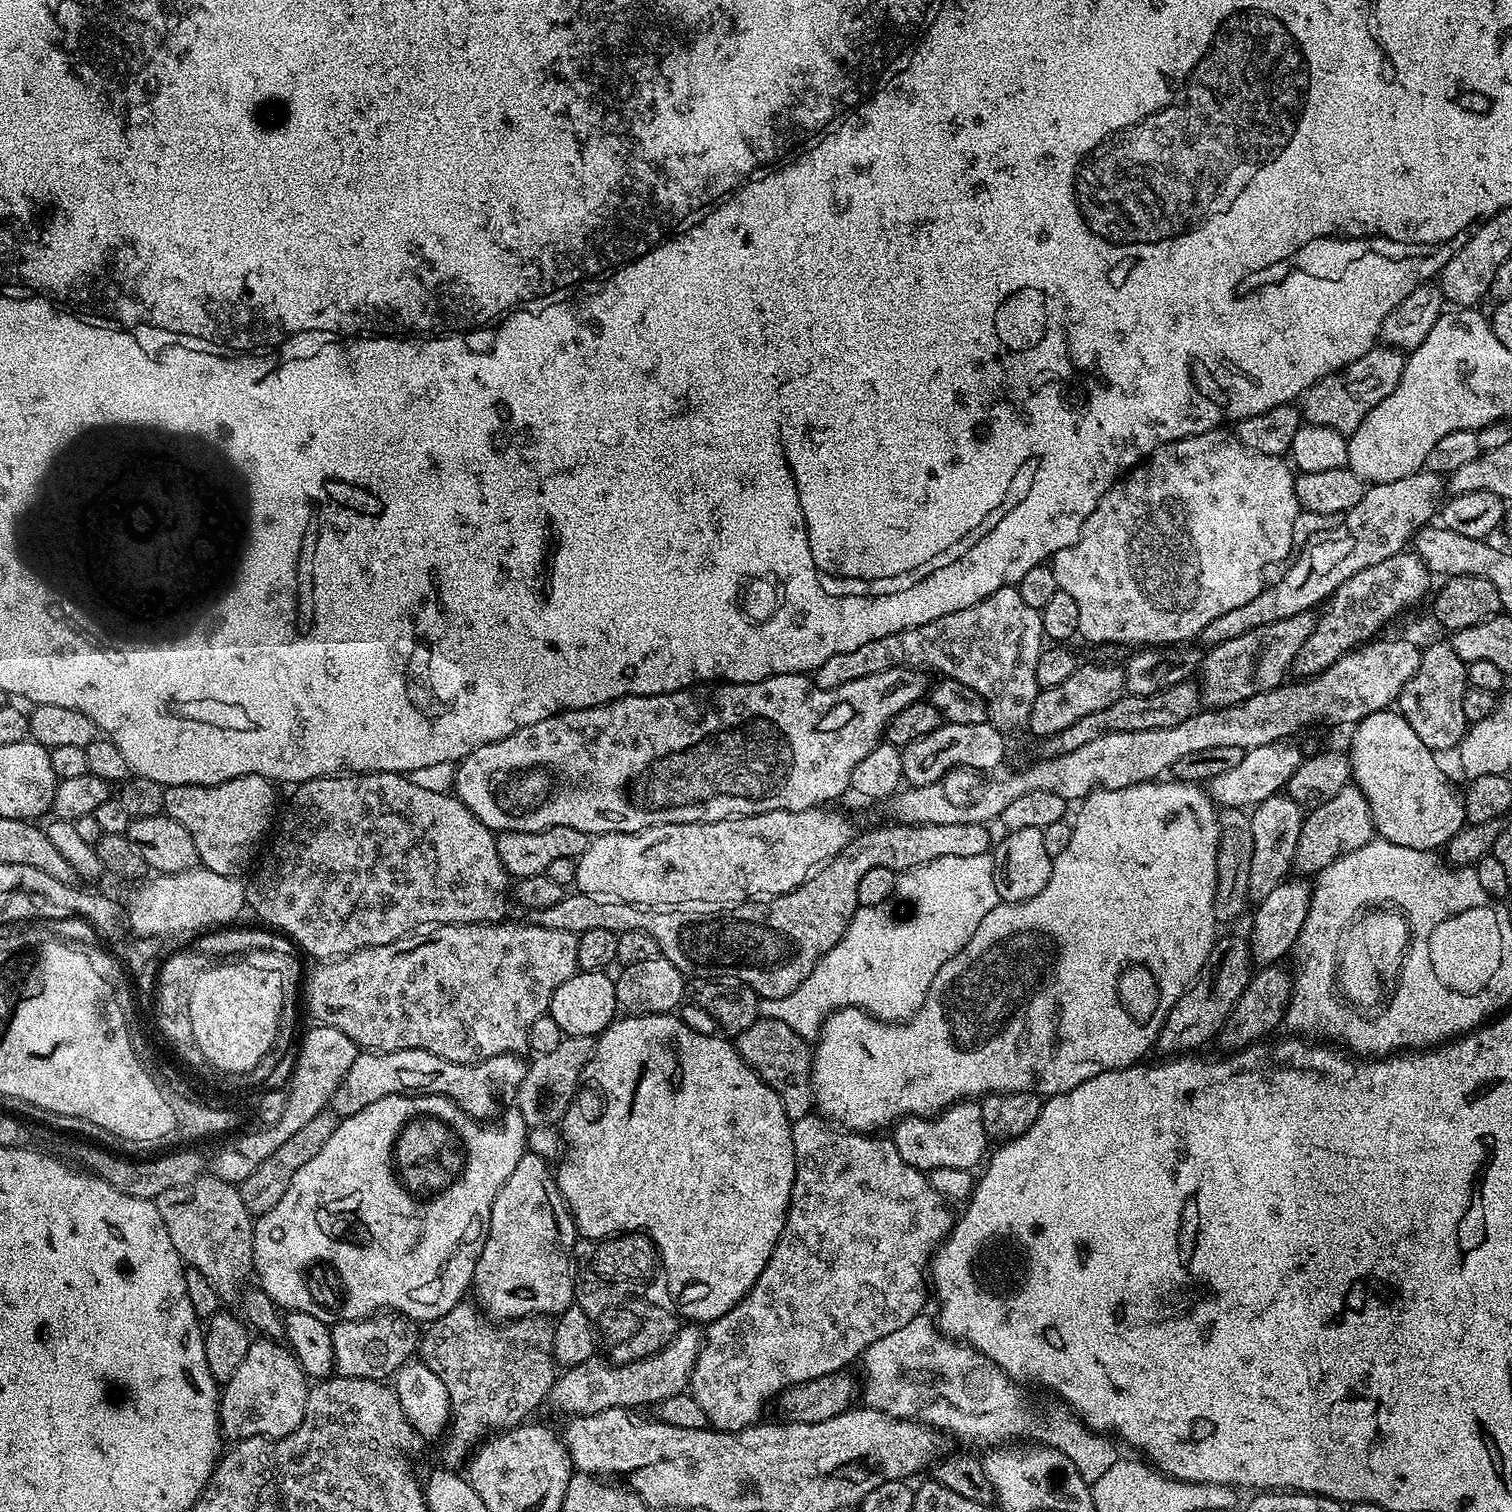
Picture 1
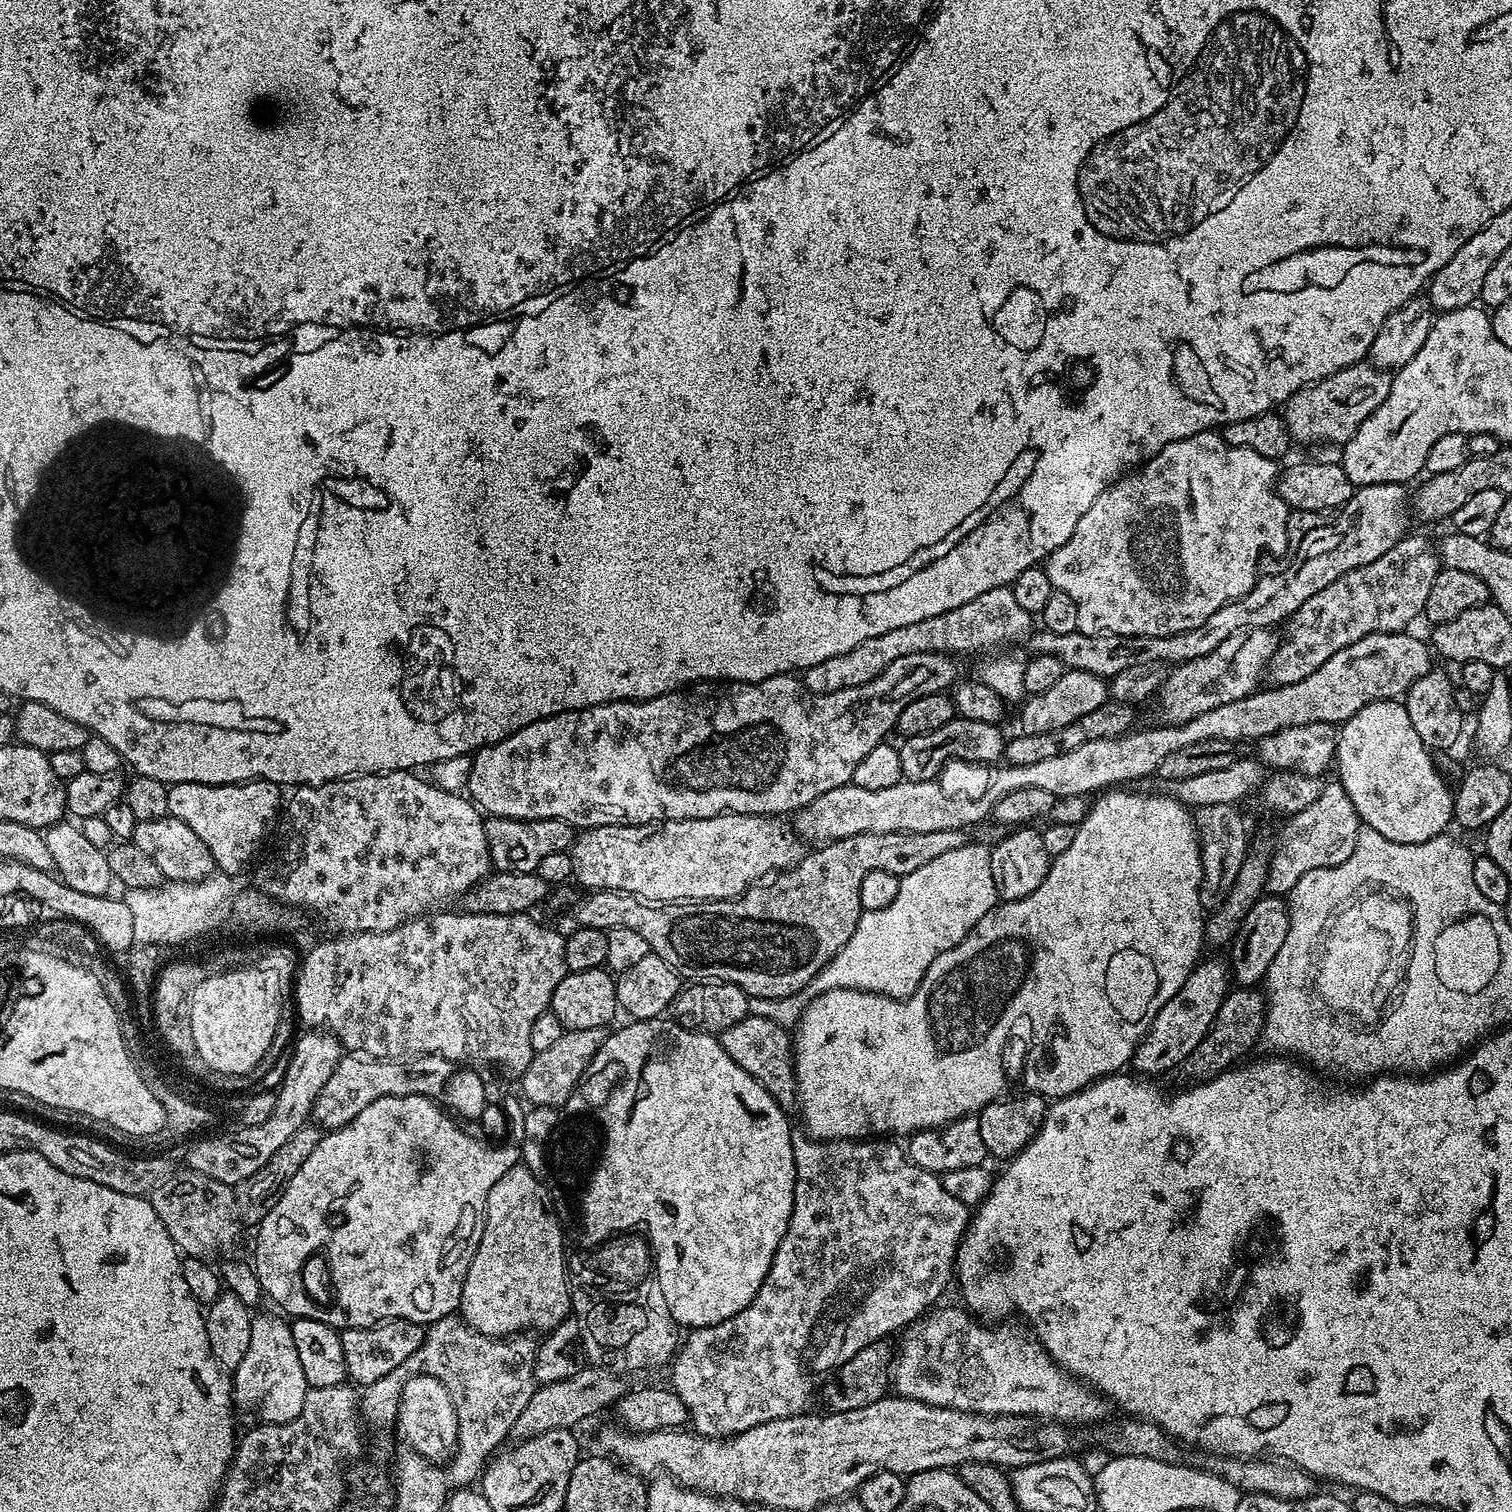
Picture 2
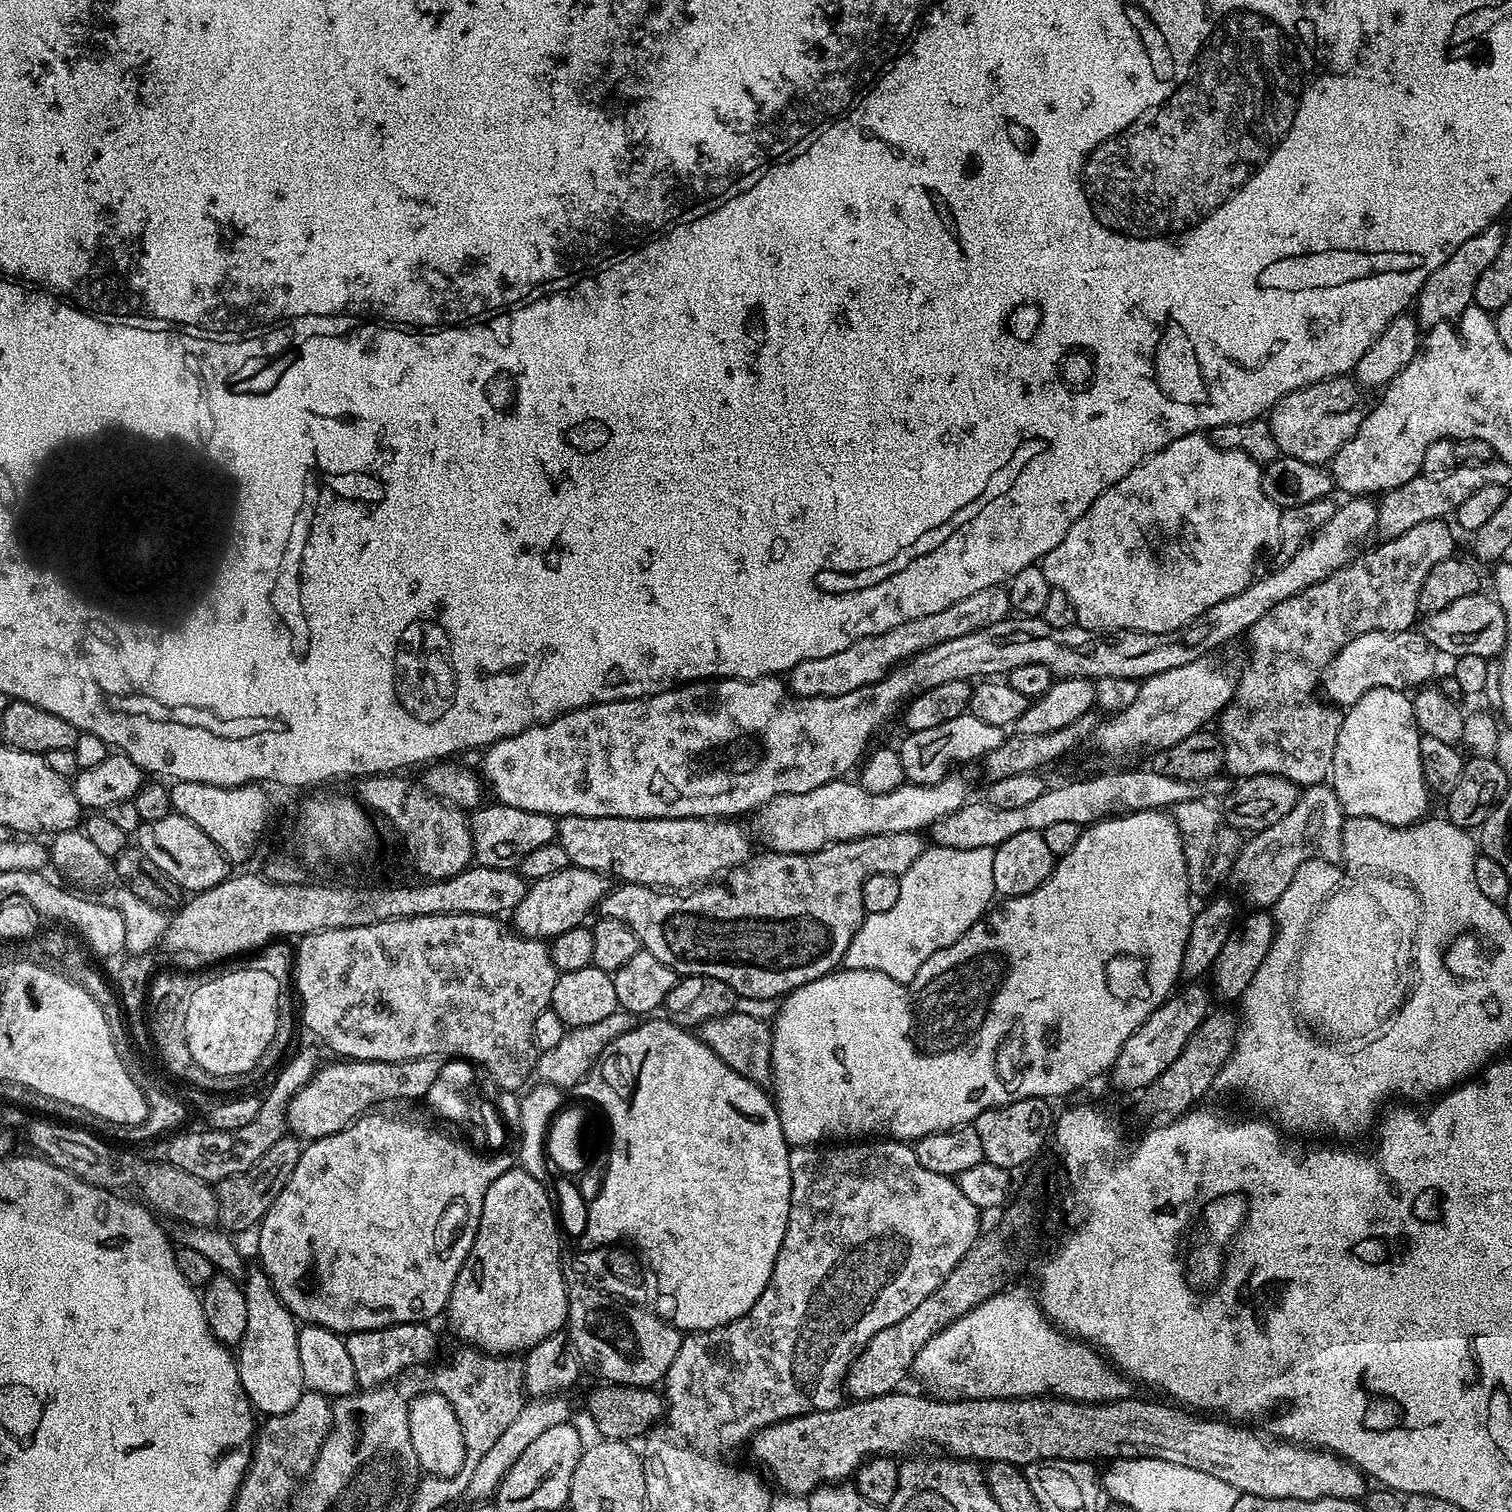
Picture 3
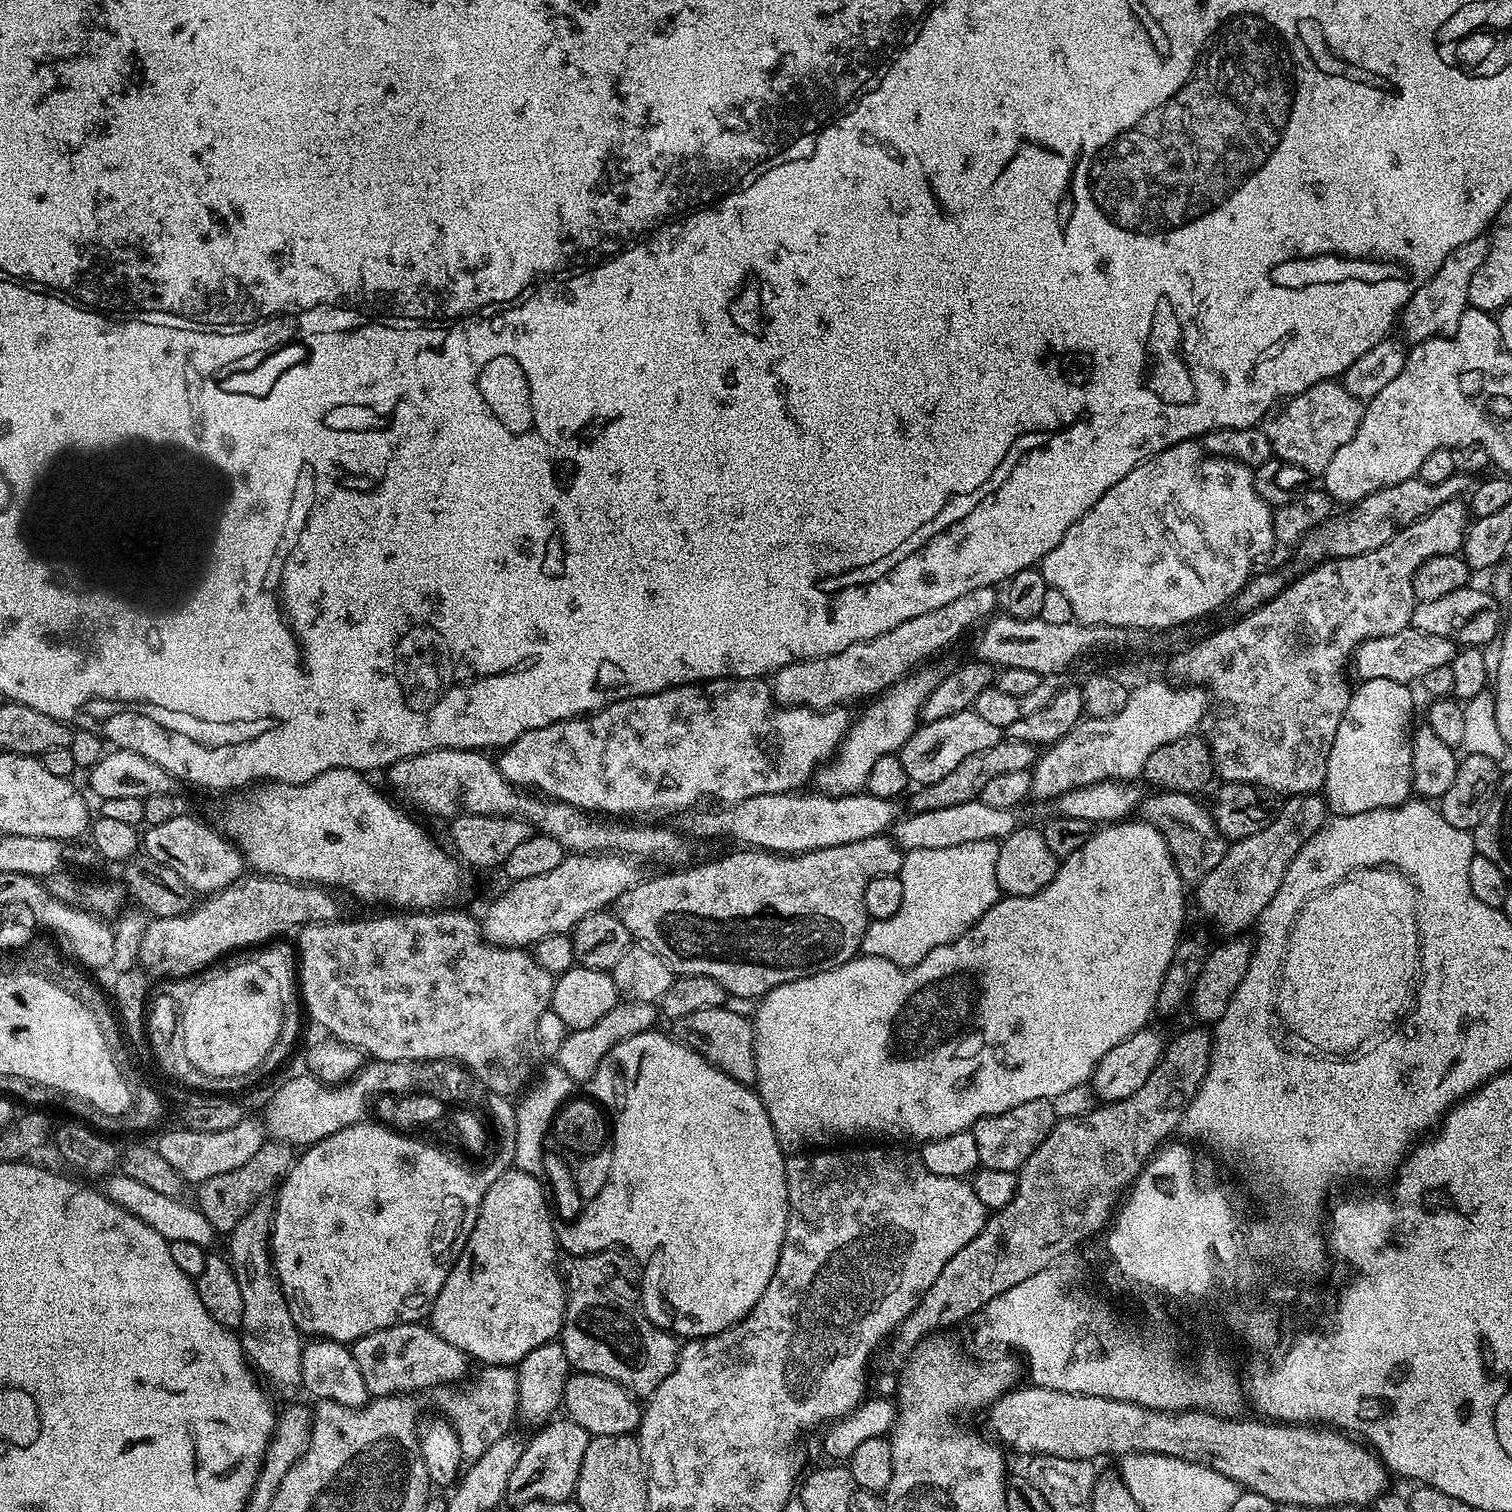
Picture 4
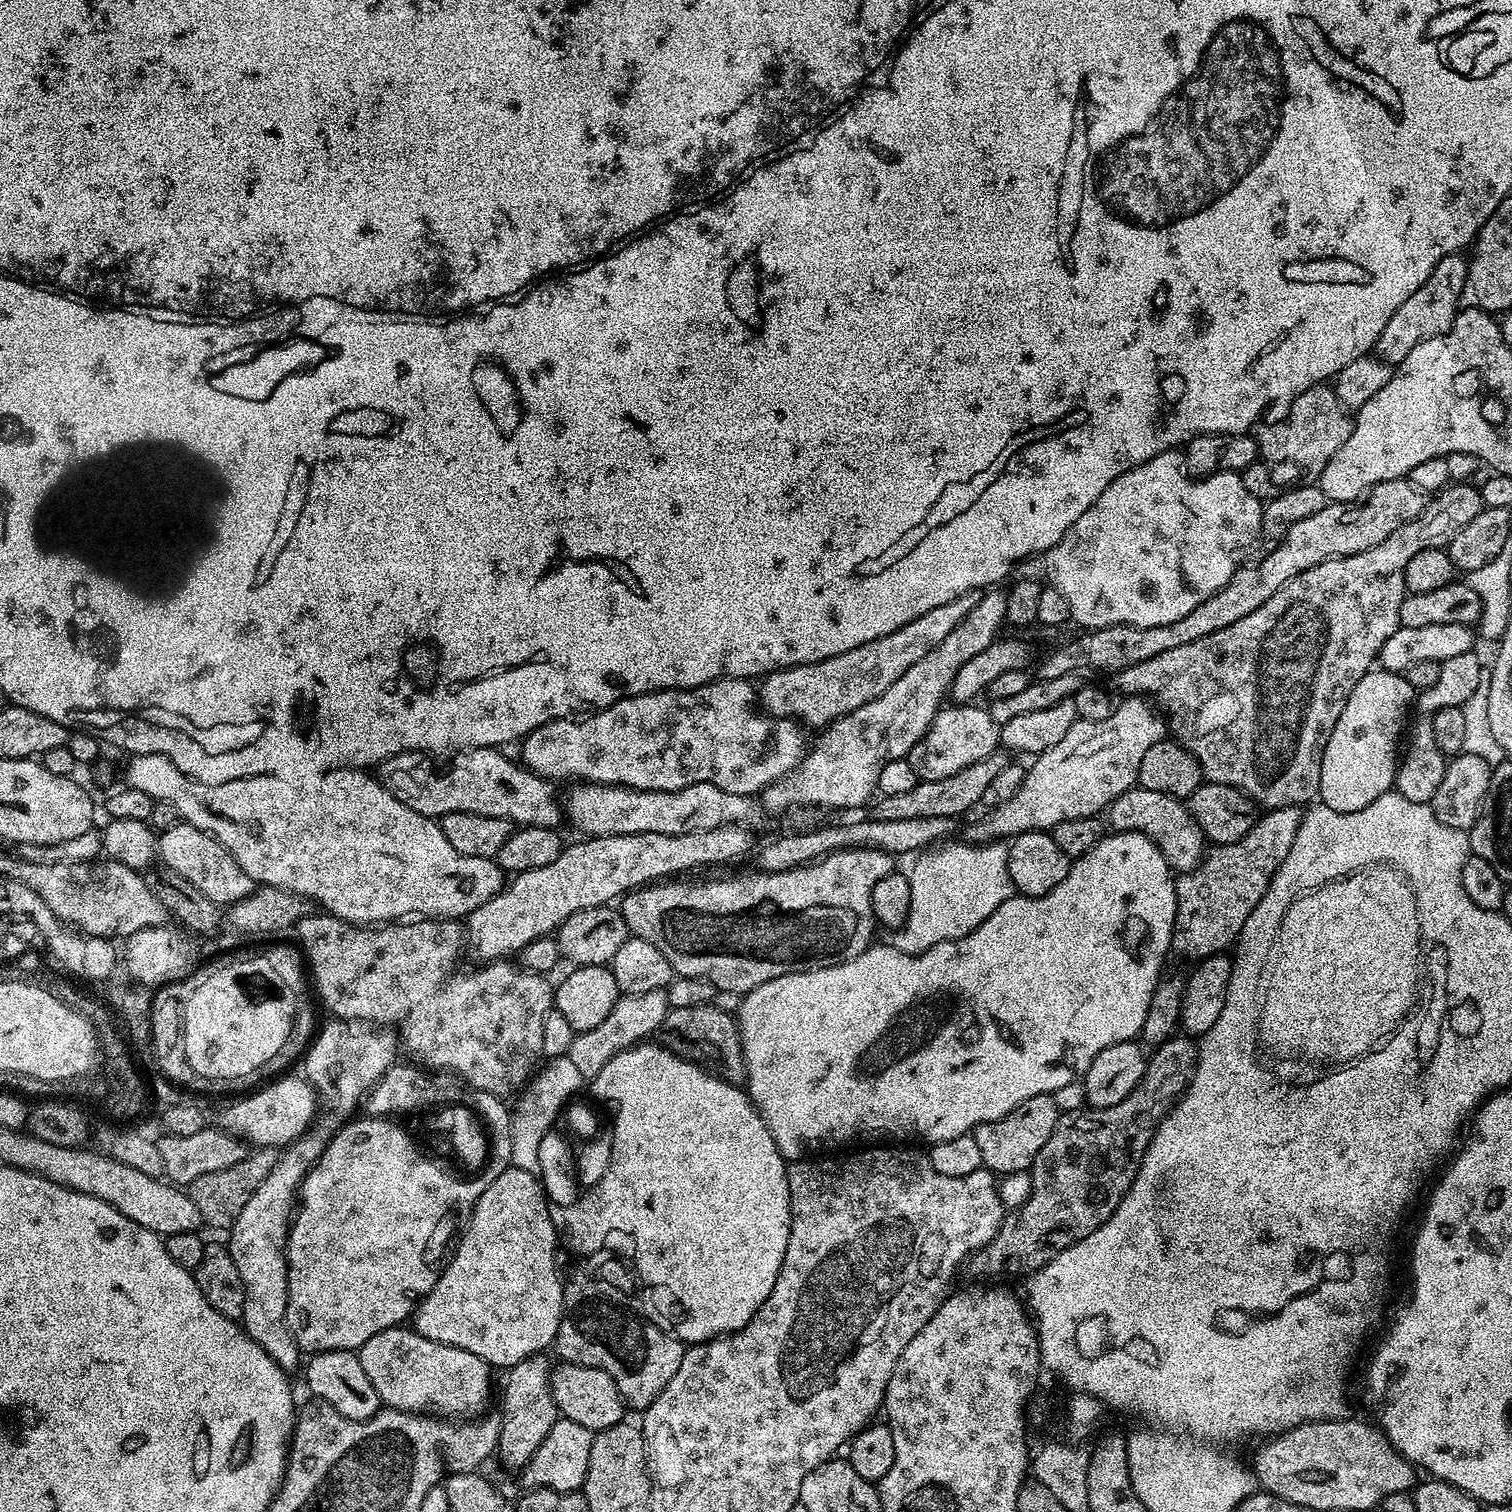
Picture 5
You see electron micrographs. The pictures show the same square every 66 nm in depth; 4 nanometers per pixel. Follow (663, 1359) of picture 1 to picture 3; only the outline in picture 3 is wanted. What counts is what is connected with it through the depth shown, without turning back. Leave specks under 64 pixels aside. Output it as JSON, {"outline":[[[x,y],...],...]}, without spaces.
{"outline":[[[561,1394],[532,1398],[525,1402],[515,1415],[514,1422],[511,1422],[510,1426],[495,1440],[494,1446],[491,1446],[482,1458],[478,1458],[478,1466],[466,1485],[463,1499],[468,1502],[491,1501],[495,1497],[502,1478],[510,1470],[510,1466],[514,1466],[514,1462],[522,1458],[526,1446],[531,1446],[541,1434],[546,1434],[546,1430],[551,1430],[553,1426],[567,1424],[573,1419],[572,1404],[567,1398],[567,1395]]]}

